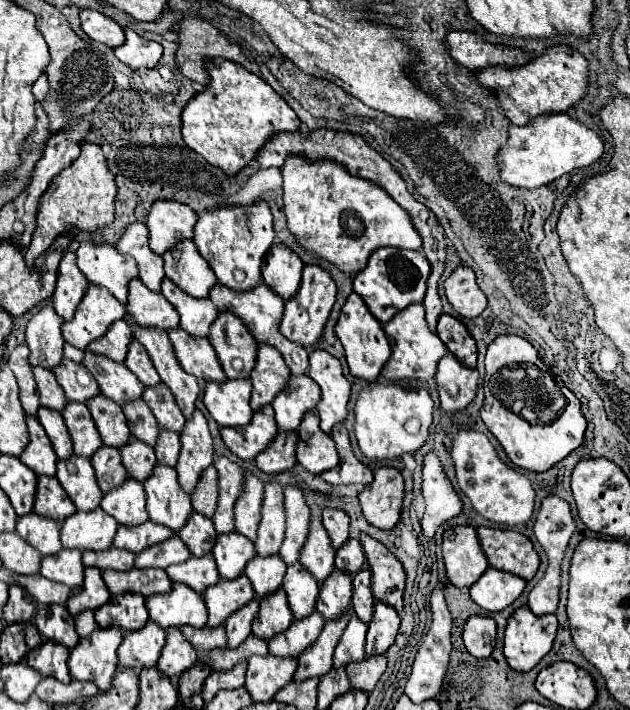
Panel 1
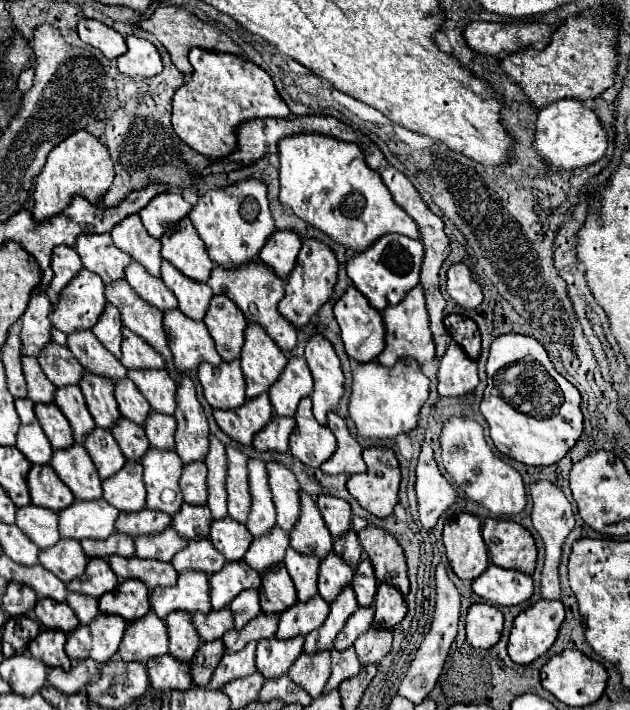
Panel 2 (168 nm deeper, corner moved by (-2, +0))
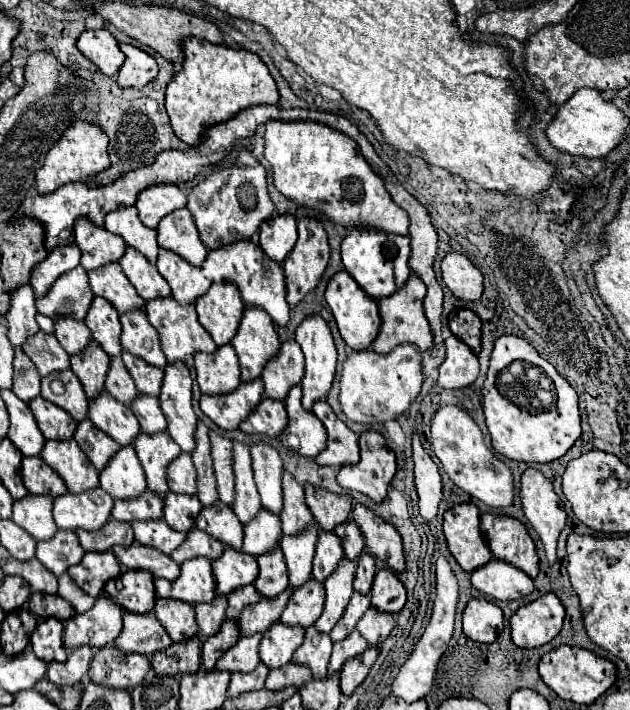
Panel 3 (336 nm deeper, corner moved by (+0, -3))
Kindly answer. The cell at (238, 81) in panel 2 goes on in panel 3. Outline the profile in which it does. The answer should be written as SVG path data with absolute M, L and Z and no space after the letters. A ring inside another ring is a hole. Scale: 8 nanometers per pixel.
M198 37L182 41L182 71L174 73L166 91L166 111L172 129L186 145L198 145L202 131L214 123L228 121L238 111L254 105L278 105L278 87L264 61L246 49L214 45Z

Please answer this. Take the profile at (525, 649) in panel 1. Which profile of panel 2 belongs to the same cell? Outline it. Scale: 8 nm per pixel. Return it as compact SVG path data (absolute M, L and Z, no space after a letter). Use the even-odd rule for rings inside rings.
M538 600L520 612L508 638L510 658L516 664L532 664L554 644L562 620L564 606L556 600Z

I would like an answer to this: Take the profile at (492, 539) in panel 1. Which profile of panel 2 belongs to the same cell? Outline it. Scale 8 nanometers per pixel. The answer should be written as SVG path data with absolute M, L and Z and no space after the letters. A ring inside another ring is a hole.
M488 518L482 524L482 536L490 558L500 568L532 574L536 568L536 546L528 530L516 522Z

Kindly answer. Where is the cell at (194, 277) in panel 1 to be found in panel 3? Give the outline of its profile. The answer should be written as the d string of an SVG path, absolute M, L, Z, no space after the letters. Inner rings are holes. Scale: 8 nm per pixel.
M186 207L166 215L158 223L156 231L158 231L160 247L178 253L180 257L184 257L188 263L192 263L196 267L200 267L204 263L208 251L202 245L200 235L194 227L194 219Z

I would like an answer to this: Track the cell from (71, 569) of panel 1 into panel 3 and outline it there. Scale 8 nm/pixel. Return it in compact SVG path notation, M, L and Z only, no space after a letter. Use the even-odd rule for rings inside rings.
M56 531L52 539L38 541L36 547L38 561L54 575L62 575L70 565L76 565L84 553L74 531Z

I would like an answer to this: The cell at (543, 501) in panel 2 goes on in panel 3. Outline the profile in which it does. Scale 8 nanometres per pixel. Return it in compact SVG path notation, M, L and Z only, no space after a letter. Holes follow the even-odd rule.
M530 467L522 473L520 499L526 519L544 543L548 561L554 563L556 541L566 525L566 511L560 507L560 497L554 493L552 483L540 471Z

